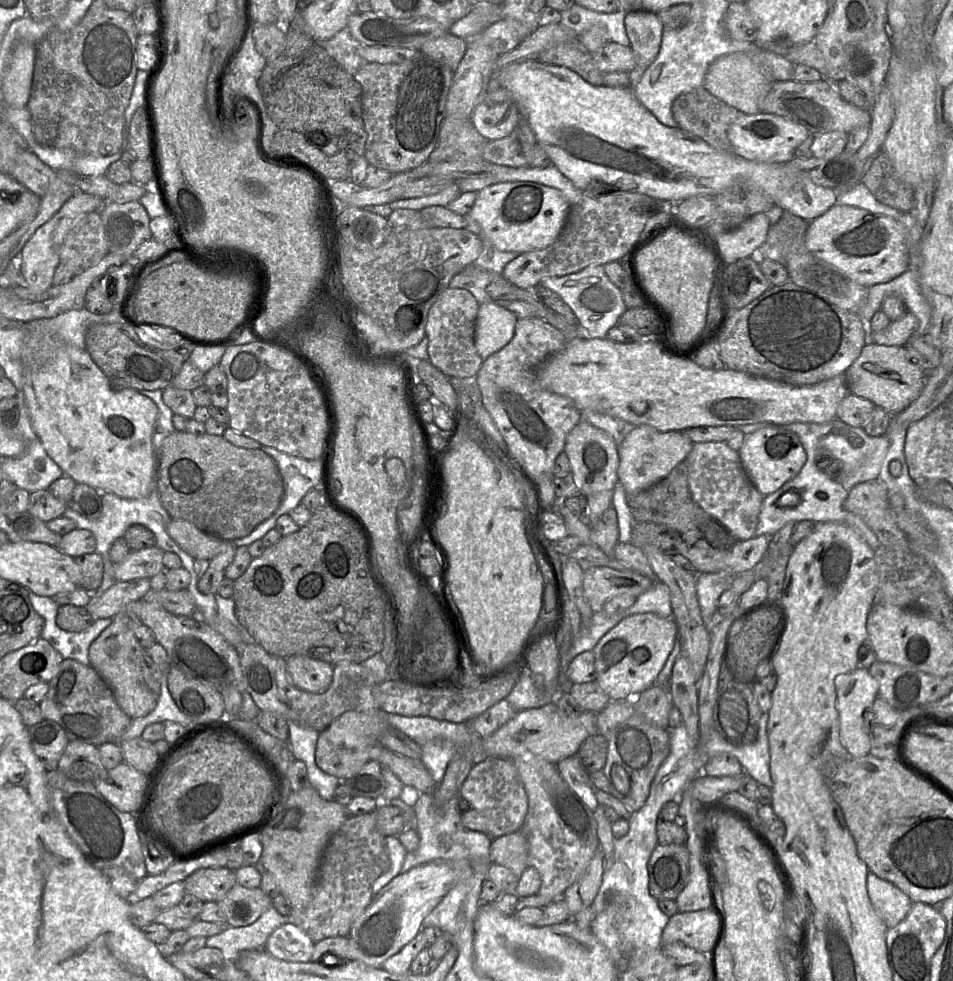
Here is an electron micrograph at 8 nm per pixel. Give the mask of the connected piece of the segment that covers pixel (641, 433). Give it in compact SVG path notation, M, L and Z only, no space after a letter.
M648 425L635 426L617 445L618 483L627 494L645 490L664 479L679 463L685 461L692 447L692 441L683 431L661 432Z

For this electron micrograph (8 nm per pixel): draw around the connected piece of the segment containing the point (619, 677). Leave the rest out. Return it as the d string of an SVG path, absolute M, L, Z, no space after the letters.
M654 613L633 614L609 630L592 649L595 682L610 697L611 701L631 700L655 684L668 656L678 639L678 626L673 617L665 618Z

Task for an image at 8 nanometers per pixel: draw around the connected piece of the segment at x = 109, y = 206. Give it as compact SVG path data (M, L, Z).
M139 201L105 202L99 212L109 253L131 256L145 241L152 239L151 218Z

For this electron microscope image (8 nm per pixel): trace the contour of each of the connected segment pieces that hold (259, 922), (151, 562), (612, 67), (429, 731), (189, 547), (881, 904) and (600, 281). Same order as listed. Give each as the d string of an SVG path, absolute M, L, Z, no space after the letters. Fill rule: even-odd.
M270 905L252 924L243 927L226 927L221 933L206 937L205 946L218 948L226 959L236 962L241 952L264 949L271 933L288 922Z
M156 546L131 551L122 562L115 564L115 579L117 582L151 579L164 567L163 557L164 551Z
M609 42L594 54L596 67L603 73L630 72L636 66L635 53L630 46Z
M387 712L385 714L388 727L403 732L421 746L421 761L437 783L442 781L448 764L454 756L454 745L470 748L473 764L481 763L487 758L483 750L483 739L470 723L440 721L431 717L407 717Z
M171 519L166 530L179 547L195 559L211 560L224 552L228 543L232 542L208 534L191 522L181 519Z
M869 872L867 892L870 901L888 928L897 925L909 913L911 899L895 885Z
M590 265L566 276L548 277L539 285L556 293L571 308L578 320L578 338L606 338L608 330L618 324L620 316L628 309L621 289L609 280L601 265Z

